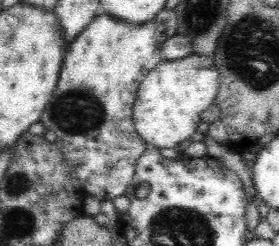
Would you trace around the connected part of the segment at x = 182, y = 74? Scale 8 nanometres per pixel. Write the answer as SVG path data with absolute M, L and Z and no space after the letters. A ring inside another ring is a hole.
M193 53L183 59L164 60L158 63L139 84L132 111L135 129L149 146L173 148L196 133L197 125L201 121L201 113L213 105L220 89L219 70L215 66L213 56Z

